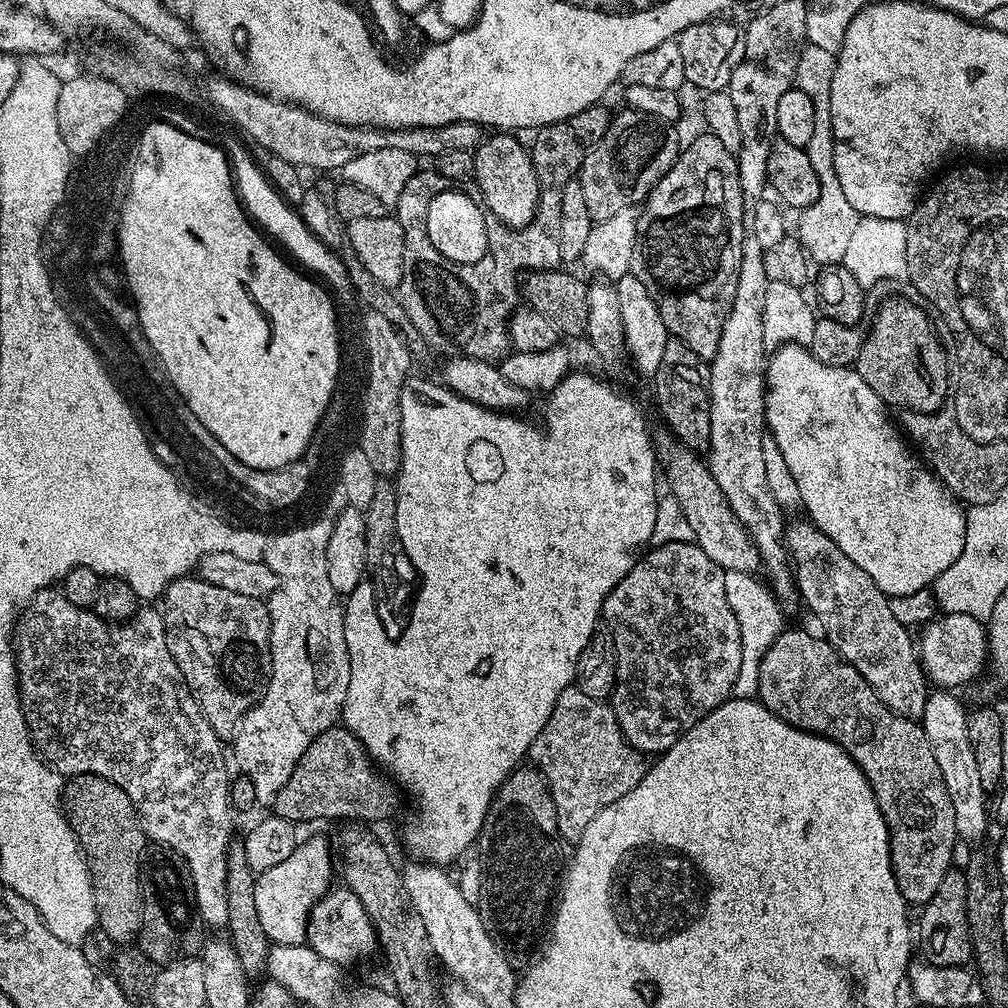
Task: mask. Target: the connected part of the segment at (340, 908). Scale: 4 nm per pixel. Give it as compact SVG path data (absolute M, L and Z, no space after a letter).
M347 886L329 887L323 898L312 905L312 913L308 915L308 947L330 962L347 966L355 962L359 956L368 956L378 948L376 928L370 922L370 914L366 914L366 906L358 902L358 894L354 894Z

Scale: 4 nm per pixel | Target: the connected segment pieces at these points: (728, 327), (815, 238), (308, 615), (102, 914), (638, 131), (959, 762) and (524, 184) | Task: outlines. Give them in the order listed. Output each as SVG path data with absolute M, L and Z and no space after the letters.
M748 234L744 237L742 246L742 262L738 274L738 290L734 290L734 302L730 306L730 314L722 326L722 338L718 342L718 354L710 362L710 442L706 449L706 463L714 474L714 482L718 482L722 494L726 494L726 502L730 510L742 522L742 526L750 534L754 546L760 555L762 572L768 575L767 583L773 595L779 600L783 611L790 614L798 608L798 593L792 565L788 559L788 549L784 546L784 520L780 503L768 485L766 478L766 458L762 458L762 442L766 435L764 422L764 394L766 385L766 349L762 334L762 302L766 298L769 286L768 275L764 269L764 249L758 238Z
M805 43L798 58L794 87L802 90L802 94L807 94L810 102L814 102L814 130L810 133L810 142L806 142L803 149L814 166L814 174L818 174L820 190L818 199L810 206L801 209L796 237L809 255L809 259L818 266L843 263L847 244L861 217L859 212L854 210L854 206L847 201L846 194L838 183L838 174L834 174L834 130L830 122L830 82L834 82L835 69L834 53Z
M328 524L319 525L316 530L306 530L305 528L290 529L288 533L280 532L274 535L268 541L268 548L264 551L263 561L274 570L277 575L279 584L273 590L271 596L266 600L268 605L268 613L270 614L270 658L272 659L272 677L268 679L266 690L260 695L260 701L257 702L249 712L244 715L242 722L236 727L236 734L232 752L236 755L236 764L240 767L239 771L246 778L250 778L250 782L254 784L254 794L257 801L271 802L276 799L278 790L282 790L282 786L286 786L286 778L290 778L290 774L294 774L294 766L298 766L298 758L302 758L302 754L306 750L306 746L310 746L310 742L314 742L314 738L318 738L318 734L322 734L327 728L333 727L341 719L344 703L346 702L346 690L350 690L350 654L346 650L346 630L344 629L344 605L339 592L334 590L334 586L330 586L330 577L326 575L326 542L330 542L330 529Z
M87 772L81 776L73 776L63 785L62 807L64 817L74 830L80 848L84 851L84 861L88 864L88 873L92 875L92 889L96 903L96 923L99 931L105 932L116 944L127 945L135 941L140 934L142 914L146 907L146 899L140 893L140 876L142 877L142 861L145 859L146 828L138 815L138 809L122 790L122 786L114 786L101 776Z
M623 111L612 116L606 134L589 149L578 173L586 210L590 210L593 222L610 218L618 210L643 205L652 187L674 166L682 151L682 140L672 129L675 127L641 112Z
M936 690L929 695L926 710L920 715L919 723L924 725L924 733L934 750L934 759L938 770L942 770L942 782L946 782L946 794L950 794L950 806L954 806L954 826L956 835L961 841L976 840L990 825L990 800L978 779L978 766L974 763L974 746L970 746L968 733L968 712L960 705L959 695L948 690Z
M500 130L496 136L485 135L474 149L474 170L472 176L476 180L476 188L483 207L497 221L509 228L525 228L534 218L538 210L538 178L534 174L532 154L515 140L515 135Z

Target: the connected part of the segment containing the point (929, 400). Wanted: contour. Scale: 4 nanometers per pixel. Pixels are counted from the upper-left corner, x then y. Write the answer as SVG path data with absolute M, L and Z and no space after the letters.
M892 300L889 304L884 304L876 312L876 321L872 324L872 329L867 330L863 337L863 344L855 353L854 367L856 373L862 378L862 382L866 382L866 386L870 386L870 390L874 390L874 394L878 394L878 398L884 400L885 405L900 407L900 410L909 410L911 412L938 412L945 407L946 401L950 396L950 352L945 344L940 341L940 336L936 333L936 328L932 325L932 320L919 308L916 304L911 304L908 300Z

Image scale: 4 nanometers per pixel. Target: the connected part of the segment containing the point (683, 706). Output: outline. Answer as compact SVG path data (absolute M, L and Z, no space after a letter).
M686 542L657 544L649 547L637 559L630 574L626 574L626 578L622 578L622 582L618 582L618 586L614 586L614 590L610 590L610 594L604 600L602 620L612 634L616 651L616 681L610 697L612 713L616 715L616 721L626 742L630 742L630 746L634 746L642 753L659 754L670 746L674 746L674 742L678 742L680 736L689 732L699 720L706 718L706 714L710 714L719 704L732 696L732 687L738 678L738 666L742 666L742 634L738 630L738 618L734 610L730 610L730 602L726 602L724 574L725 571L718 566L718 562L713 562L694 542L691 544Z

